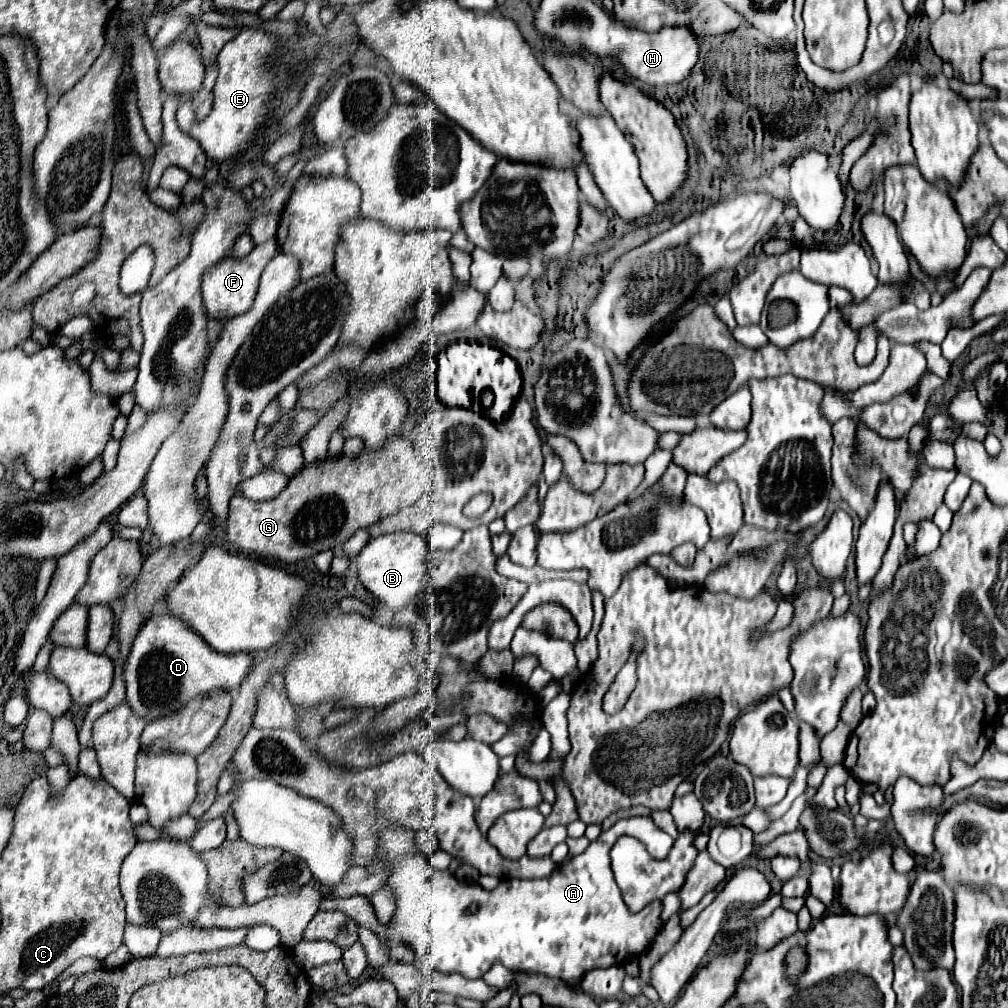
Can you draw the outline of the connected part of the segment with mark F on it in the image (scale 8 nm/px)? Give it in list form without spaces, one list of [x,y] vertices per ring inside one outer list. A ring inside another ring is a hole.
[[[275,239],[265,241],[263,245],[257,245],[247,257],[243,259],[235,259],[233,255],[227,255],[225,259],[221,259],[219,263],[215,263],[201,281],[201,295],[203,295],[203,305],[207,307],[211,317],[221,317],[221,319],[229,319],[235,315],[241,315],[245,311],[249,311],[249,307],[253,305],[255,293],[257,293],[257,285],[259,285],[259,277],[265,269],[265,265],[271,261],[271,257],[277,253],[277,243]]]

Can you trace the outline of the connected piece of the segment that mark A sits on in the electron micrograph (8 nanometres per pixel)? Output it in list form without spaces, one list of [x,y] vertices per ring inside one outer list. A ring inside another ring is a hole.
[[[649,815],[629,817],[617,821],[609,831],[603,831],[599,839],[593,841],[581,855],[573,857],[569,865],[565,865],[557,873],[551,873],[547,879],[503,879],[493,891],[487,891],[481,885],[467,885],[455,881],[449,869],[433,869],[427,863],[429,859],[415,845],[415,833],[411,829],[399,825],[383,827],[379,831],[377,863],[383,863],[391,871],[385,887],[393,891],[397,905],[387,925],[387,937],[389,941],[409,947],[419,957],[419,961],[425,963],[427,957],[429,967],[437,971],[461,971],[469,979],[483,977],[499,961],[515,973],[539,973],[547,977],[559,977],[567,983],[579,981],[581,975],[589,969],[619,965],[631,957],[641,955],[661,929],[661,901],[653,901],[639,913],[631,913],[621,899],[619,887],[611,871],[611,855],[607,851],[607,837],[621,835],[641,839],[641,843],[649,845],[651,857],[665,859],[673,847],[673,839],[665,831],[661,831]],[[471,903],[477,903],[479,911],[475,915],[465,915],[465,909]],[[425,927],[431,935],[427,955],[423,955],[423,935],[417,933],[425,933]]]

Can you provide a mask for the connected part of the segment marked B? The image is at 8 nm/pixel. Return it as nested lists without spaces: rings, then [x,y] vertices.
[[[389,533],[371,539],[355,559],[359,581],[363,587],[391,611],[401,611],[427,587],[429,583],[429,559],[427,539],[415,533]]]

